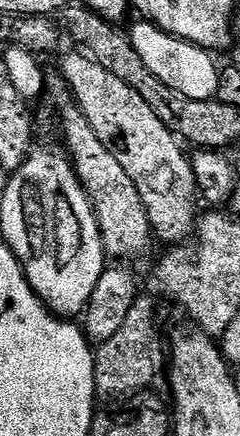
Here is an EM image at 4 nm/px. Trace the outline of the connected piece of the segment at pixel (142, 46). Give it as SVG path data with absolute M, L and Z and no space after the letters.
M137 21L133 31L128 32L129 39L133 42L135 53L143 57L143 65L151 69L151 73L163 82L164 85L170 86L171 89L178 90L183 97L193 99L213 99L217 94L219 85L219 64L213 59L214 56L197 47L194 43L189 43L185 39L176 39L175 36L169 35L166 31L148 21Z

